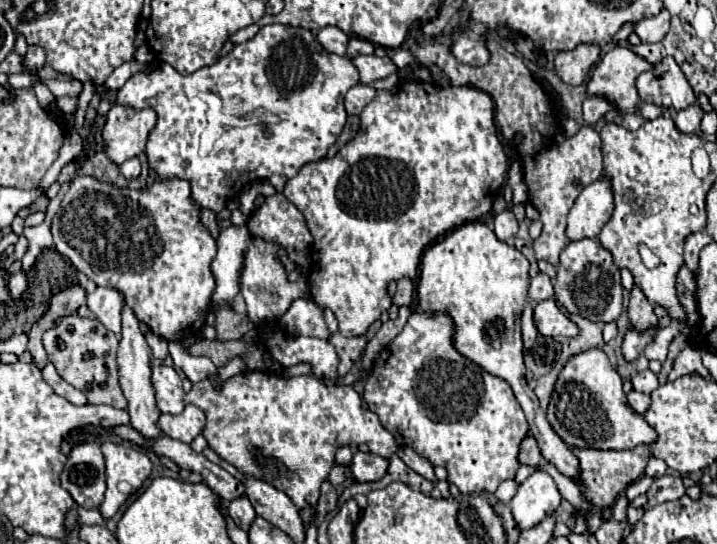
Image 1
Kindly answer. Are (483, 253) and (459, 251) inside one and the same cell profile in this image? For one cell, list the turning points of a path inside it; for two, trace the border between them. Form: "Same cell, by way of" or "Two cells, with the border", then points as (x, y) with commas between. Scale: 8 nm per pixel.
Same cell, by way of (471, 242)

